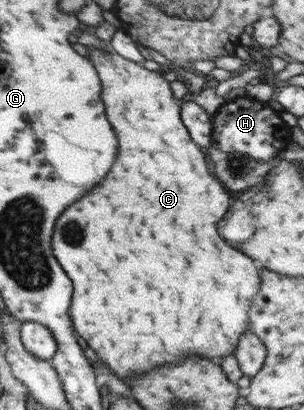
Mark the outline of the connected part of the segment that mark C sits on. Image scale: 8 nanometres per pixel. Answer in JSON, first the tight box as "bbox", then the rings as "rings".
{"bbox":[51,44,261,381],"rings":[[[106,44],[106,49],[104,50],[87,46],[87,57],[99,73],[102,85],[101,96],[104,104],[106,104],[106,116],[108,116],[108,122],[112,124],[112,128],[114,128],[114,132],[118,136],[118,156],[116,156],[116,164],[106,174],[106,178],[60,214],[51,236],[54,258],[56,258],[58,264],[60,264],[68,278],[73,282],[73,295],[69,315],[74,324],[74,331],[86,340],[88,346],[94,350],[100,359],[100,362],[106,364],[116,376],[120,376],[122,381],[130,378],[130,376],[134,376],[134,374],[144,374],[144,372],[148,372],[148,370],[152,370],[152,368],[156,368],[160,364],[176,362],[178,358],[194,356],[194,354],[196,356],[206,356],[206,359],[219,363],[224,356],[234,355],[240,336],[244,332],[250,331],[250,320],[248,319],[249,306],[252,304],[252,299],[256,296],[256,293],[260,290],[261,280],[258,280],[260,269],[256,268],[254,260],[244,256],[242,252],[234,250],[232,246],[228,246],[220,238],[220,234],[216,230],[216,224],[222,220],[226,210],[232,208],[232,204],[236,202],[236,198],[240,194],[248,191],[236,192],[229,190],[226,192],[224,186],[220,190],[220,182],[210,174],[202,150],[190,140],[188,130],[182,124],[184,120],[180,120],[181,106],[179,102],[174,100],[170,86],[171,77],[163,76],[159,71],[148,70],[142,63],[122,57],[108,44]]]}

